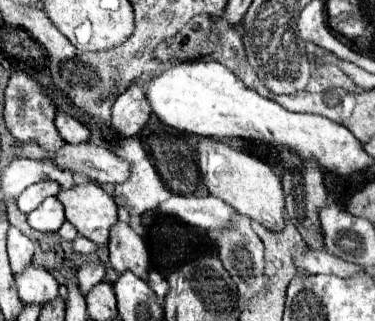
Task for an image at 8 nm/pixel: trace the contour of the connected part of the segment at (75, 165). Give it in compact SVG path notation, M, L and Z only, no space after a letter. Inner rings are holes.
M24 142L20 146L20 154L36 160L52 158L60 168L82 172L98 184L122 184L130 178L130 164L124 158L118 158L112 150L90 142L78 146L64 144L58 152L46 152L36 142Z

